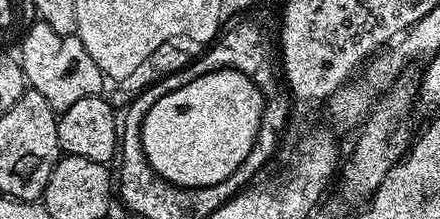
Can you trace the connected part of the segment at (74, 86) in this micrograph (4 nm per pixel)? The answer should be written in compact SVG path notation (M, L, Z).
M40 20L34 21L25 32L19 61L25 73L26 83L35 92L39 92L39 96L43 96L47 104L51 104L53 111L66 110L79 100L98 97L104 91L101 89L107 86L107 79L102 74L99 64L91 60L87 48L83 48L76 34L59 36L59 32L47 28L47 24Z

